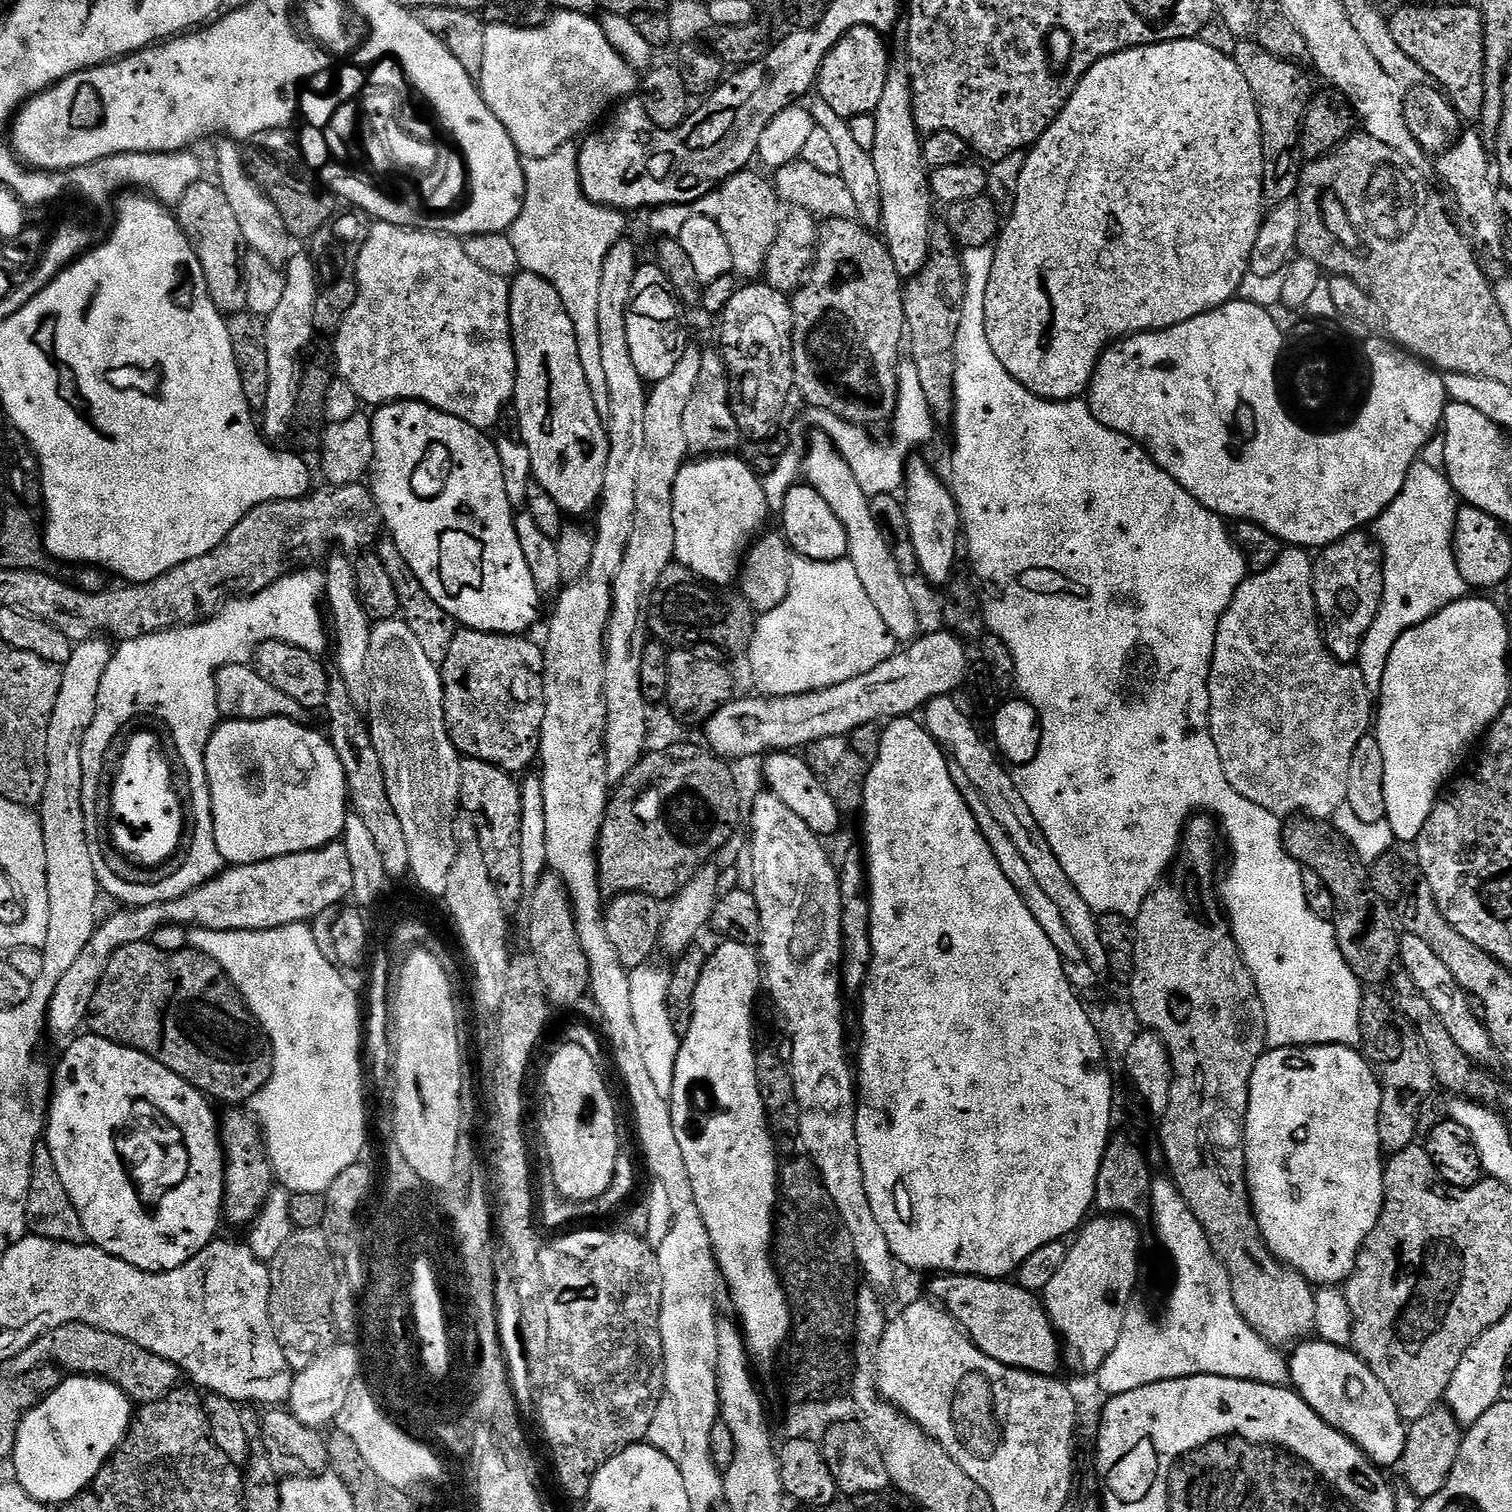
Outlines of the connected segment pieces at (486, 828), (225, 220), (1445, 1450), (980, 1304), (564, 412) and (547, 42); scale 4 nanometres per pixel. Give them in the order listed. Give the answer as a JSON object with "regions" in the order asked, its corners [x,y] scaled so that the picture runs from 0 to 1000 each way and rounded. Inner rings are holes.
{"regions":[[[[318,503],[304,503],[304,534],[315,549],[316,556],[321,567],[324,583],[329,594],[334,599],[338,599],[347,595],[348,589],[345,582],[345,548],[345,528],[345,519],[338,511],[333,511],[329,507]]],[[[134,118],[123,128],[120,128],[120,134],[115,138],[116,146],[123,155],[131,173],[134,173],[134,181],[136,184],[136,189],[139,197],[144,206],[161,206],[163,204],[161,194],[161,178],[160,177],[160,166],[162,163],[160,151],[157,150],[157,144],[155,142],[149,128],[145,121],[137,122]]],[[[950,930],[940,938],[933,940],[931,942],[931,953],[929,957],[929,979],[931,981],[931,984],[937,989],[937,993],[944,992],[959,978],[959,972],[962,972],[962,967],[964,964],[966,953],[967,952],[967,943],[960,937],[960,935],[957,931]]],[[[619,843],[616,847],[616,854],[620,857],[617,858],[623,861],[651,897],[687,910],[698,910],[700,908],[702,887],[686,855],[680,854],[666,846],[651,847],[649,844]]],[[[343,179],[337,186],[337,216],[339,216],[339,226],[340,226],[340,234],[341,235],[341,261],[340,263],[340,270],[341,267],[341,275],[344,277],[343,290],[351,298],[351,306],[352,306],[352,317],[354,319],[358,321],[358,324],[361,324],[361,327],[364,327],[364,329],[366,329],[366,332],[370,335],[371,339],[378,341],[386,341],[392,338],[396,334],[397,327],[398,327],[398,320],[401,319],[401,303],[403,298],[403,292],[402,292],[402,284],[401,278],[396,274],[396,269],[393,269],[393,261],[390,261],[390,253],[388,253],[388,247],[385,245],[385,237],[382,237],[382,224],[380,221],[380,213],[377,213],[377,208],[374,208],[374,202],[372,202],[372,197],[369,197],[369,192],[366,192],[366,189],[364,189],[364,187],[361,187],[361,184],[358,184],[353,180]]],[[[370,7],[356,19],[343,19],[337,16],[323,16],[321,18],[321,31],[316,58],[321,70],[327,73],[327,78],[335,83],[335,89],[337,89],[345,104],[361,104],[366,102],[366,99],[373,95],[386,91],[402,71],[404,72],[421,63],[421,46],[416,44],[411,36],[403,30],[399,15],[392,13],[394,12],[386,8]]]]}

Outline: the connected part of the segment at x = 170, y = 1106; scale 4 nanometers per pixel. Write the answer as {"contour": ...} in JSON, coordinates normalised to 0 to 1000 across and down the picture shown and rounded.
{"contour":[[[53,684],[47,688],[48,691],[42,696],[40,704],[36,706],[33,714],[33,729],[30,739],[30,758],[36,766],[36,771],[38,771],[38,779],[41,779],[41,784],[44,784],[44,790],[46,790],[46,795],[49,795],[49,800],[52,800],[52,806],[54,806],[54,813],[59,823],[67,825],[75,832],[81,832],[81,835],[86,835],[95,841],[112,841],[128,832],[134,825],[144,819],[147,810],[148,801],[148,759],[146,757],[146,744],[144,738],[140,736],[141,731],[138,726],[126,718],[118,710],[110,708],[102,700],[95,696],[84,693],[80,690],[73,689],[67,685]]]}

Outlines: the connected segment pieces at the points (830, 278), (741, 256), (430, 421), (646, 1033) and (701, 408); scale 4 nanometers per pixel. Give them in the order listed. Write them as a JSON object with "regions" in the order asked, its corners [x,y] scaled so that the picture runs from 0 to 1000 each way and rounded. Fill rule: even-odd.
{"regions":[[[[551,144],[545,146],[541,151],[541,161],[540,171],[532,186],[526,193],[523,194],[524,200],[524,244],[525,245],[525,257],[527,260],[532,261],[534,270],[543,270],[553,274],[560,280],[565,280],[572,284],[578,284],[581,280],[587,281],[592,274],[593,263],[594,262],[594,247],[597,239],[595,227],[599,225],[598,216],[598,192],[597,183],[591,179],[591,171],[589,171],[589,165],[581,155],[576,156],[575,151],[568,145]]],[[[493,112],[485,115],[476,122],[476,138],[473,145],[474,149],[480,157],[483,162],[484,180],[487,183],[495,187],[505,183],[507,171],[509,163],[512,163],[512,157],[515,157],[516,144],[517,142],[517,133],[513,128],[511,120],[505,119],[498,112]]],[[[261,265],[261,266],[261,266],[261,267],[259,267],[259,267],[253,267],[253,268],[251,268],[251,269],[249,269],[249,270],[249,270],[249,271],[248,271],[248,272],[247,272],[247,272],[246,272],[246,273],[245,273],[245,276],[246,276],[246,286],[247,286],[247,287],[247,287],[247,300],[248,300],[248,301],[249,301],[249,303],[248,303],[248,305],[247,305],[247,306],[247,306],[247,308],[246,308],[246,311],[245,311],[245,315],[245,315],[245,322],[245,322],[245,323],[246,323],[246,328],[247,328],[247,329],[247,329],[247,330],[249,330],[249,333],[249,333],[249,335],[251,335],[251,335],[251,335],[251,343],[252,343],[252,345],[253,345],[253,347],[253,347],[253,349],[254,349],[254,349],[255,349],[255,350],[256,350],[256,351],[257,351],[257,349],[257,349],[257,351],[258,351],[258,351],[259,351],[259,352],[257,352],[257,353],[258,353],[258,356],[259,356],[259,357],[260,357],[260,358],[261,358],[261,359],[261,359],[261,360],[262,360],[262,360],[263,360],[263,361],[263,361],[263,364],[266,364],[266,369],[269,369],[269,372],[271,372],[271,377],[274,377],[274,380],[274,380],[274,380],[275,380],[275,382],[276,382],[276,382],[276,382],[276,385],[279,385],[279,388],[280,388],[280,388],[280,388],[280,390],[281,390],[281,390],[282,390],[282,393],[284,393],[284,396],[287,396],[287,398],[290,398],[290,401],[292,401],[292,403],[295,403],[295,406],[298,406],[298,407],[298,407],[298,407],[299,407],[299,408],[300,408],[300,409],[300,409],[300,409],[301,409],[301,410],[302,410],[302,411],[302,411],[302,413],[304,413],[304,414],[306,414],[306,415],[307,415],[307,415],[312,415],[312,416],[313,416],[313,417],[314,417],[314,418],[330,418],[330,419],[331,419],[331,419],[347,419],[347,419],[349,419],[349,418],[349,418],[349,417],[350,417],[350,417],[349,417],[349,416],[349,416],[349,415],[352,415],[352,415],[353,415],[353,414],[354,414],[354,413],[354,413],[354,409],[356,409],[356,409],[356,409],[356,407],[357,407],[357,399],[358,399],[358,395],[358,395],[358,394],[357,394],[357,391],[356,391],[356,390],[356,390],[356,388],[353,388],[353,380],[351,380],[351,374],[348,374],[348,366],[345,366],[345,358],[343,358],[343,353],[342,353],[342,353],[341,353],[341,341],[341,341],[341,341],[340,341],[340,337],[339,337],[339,335],[339,335],[339,333],[338,333],[338,332],[337,332],[337,329],[335,329],[335,319],[334,319],[334,318],[333,318],[333,314],[333,314],[333,313],[332,313],[332,306],[331,306],[331,305],[331,305],[331,304],[330,304],[330,303],[329,303],[329,298],[329,298],[329,297],[328,297],[328,294],[327,294],[327,293],[327,293],[327,291],[326,291],[326,289],[325,289],[325,290],[324,290],[324,289],[323,289],[323,288],[325,288],[325,288],[323,288],[323,287],[321,287],[321,286],[320,286],[320,286],[319,286],[319,285],[318,285],[318,284],[316,284],[316,283],[314,283],[314,282],[313,282],[313,282],[311,282],[311,281],[310,281],[310,280],[309,280],[309,279],[308,279],[308,278],[307,278],[307,278],[306,278],[306,277],[306,277],[306,276],[300,276],[300,276],[300,276],[300,275],[298,275],[298,274],[298,274],[298,274],[295,274],[295,273],[294,273],[294,272],[293,272],[293,272],[292,272],[292,271],[290,271],[290,271],[289,271],[289,270],[286,270],[286,269],[284,269],[284,269],[284,269],[284,268],[283,268],[283,267],[280,267],[280,267],[279,267],[279,266],[276,266],[276,265],[276,265],[276,265]],[[290,315],[292,315],[292,316],[292,316],[292,317],[294,317],[294,321],[291,321],[291,320],[286,320],[286,319],[287,319],[287,319],[288,319],[288,317],[288,317],[288,317],[290,317],[290,316],[290,316]],[[277,320],[286,320],[286,321],[284,321],[284,321],[284,321],[284,323],[283,323],[283,325],[278,325],[278,323],[277,323]]],[[[431,639],[419,640],[417,643],[417,666],[419,667],[419,679],[422,681],[425,700],[435,724],[438,724],[440,726],[444,726],[444,724],[446,705],[448,702],[451,687],[446,681],[446,679],[443,679],[442,646],[441,642],[433,643]]],[[[464,232],[462,253],[459,253],[459,261],[456,261],[456,267],[451,273],[451,285],[454,287],[455,298],[460,303],[469,300],[484,300],[491,293],[491,286],[484,271],[484,253],[481,252],[481,243],[478,232],[473,232]]]]}

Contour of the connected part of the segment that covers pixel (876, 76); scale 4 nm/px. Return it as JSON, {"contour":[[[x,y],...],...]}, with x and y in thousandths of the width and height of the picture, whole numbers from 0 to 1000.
{"contour":[[[565,17],[556,26],[546,36],[542,44],[542,50],[540,51],[541,63],[546,67],[555,77],[563,78],[567,76],[577,76],[583,65],[583,60],[586,60],[586,52],[589,44],[587,40],[587,29],[585,24],[581,20],[575,17]]]}

